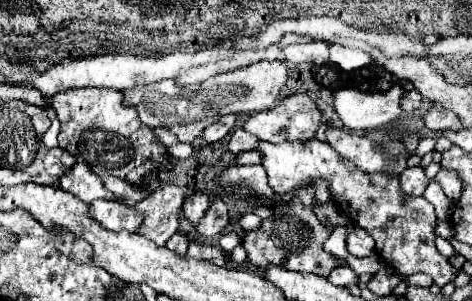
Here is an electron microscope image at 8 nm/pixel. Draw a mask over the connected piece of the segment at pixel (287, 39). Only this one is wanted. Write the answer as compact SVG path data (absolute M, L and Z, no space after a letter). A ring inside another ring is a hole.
M285 34L281 40L279 40L279 46L285 48L289 44L301 44L301 42L315 42L319 38L311 38L311 36L299 36L299 34Z

